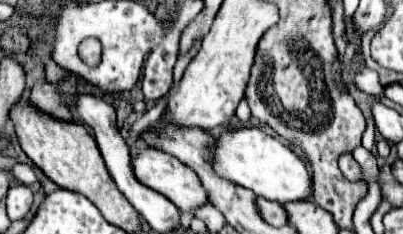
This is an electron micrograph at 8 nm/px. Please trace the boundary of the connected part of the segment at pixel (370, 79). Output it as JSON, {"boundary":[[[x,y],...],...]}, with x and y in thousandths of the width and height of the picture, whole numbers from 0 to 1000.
{"boundary":[[[898,282],[898,291],[883,308],[878,359],[883,359],[888,385],[898,385],[898,393],[908,393],[908,402],[918,402],[918,410],[933,410],[933,419],[953,410],[953,385],[958,385],[958,376],[943,359],[938,308],[933,308],[933,299],[918,299],[918,291],[908,291],[908,282]]]}

